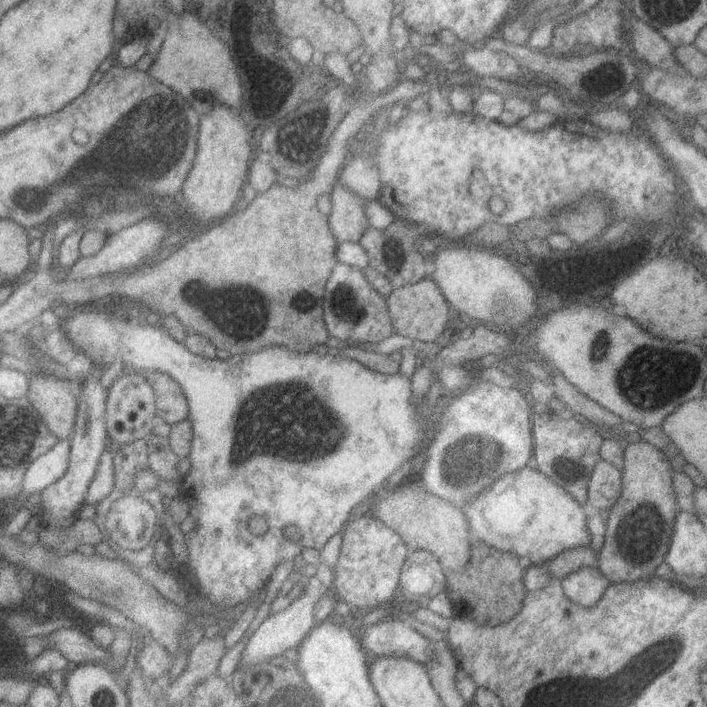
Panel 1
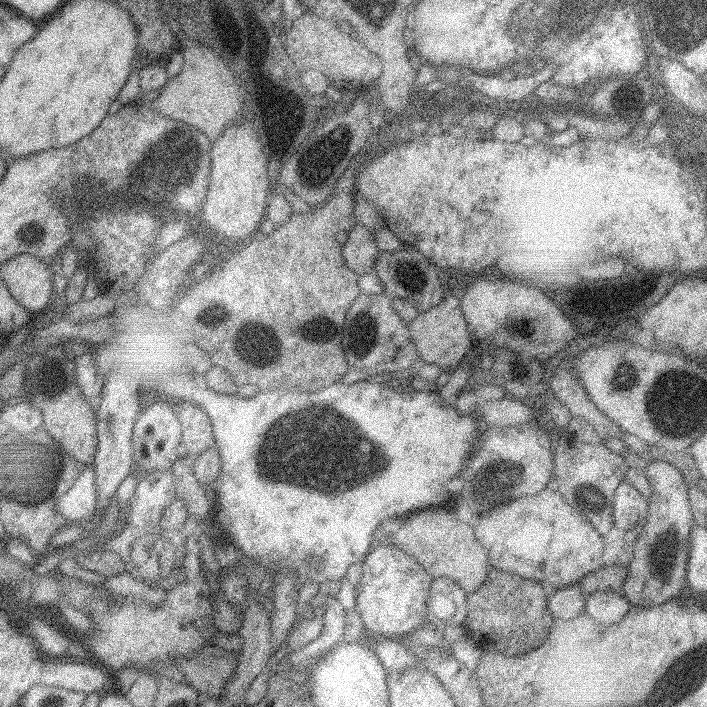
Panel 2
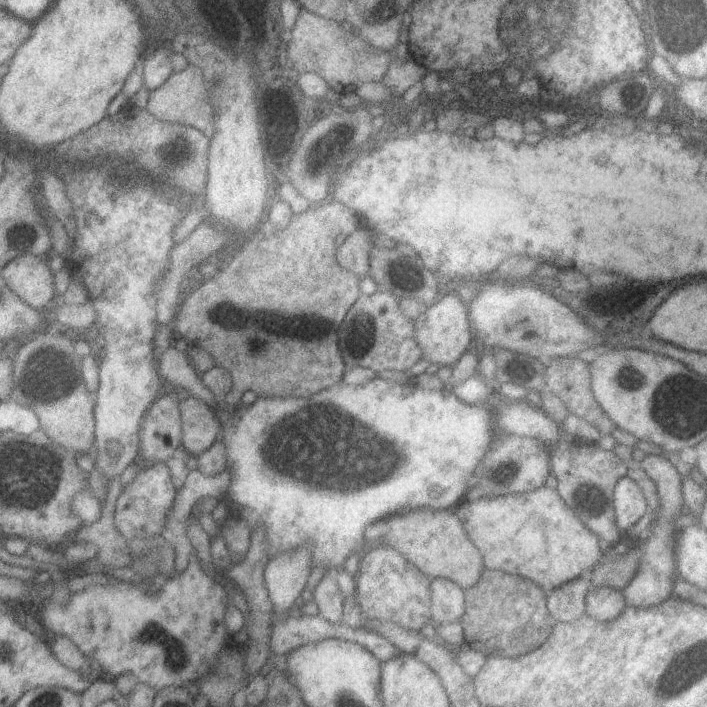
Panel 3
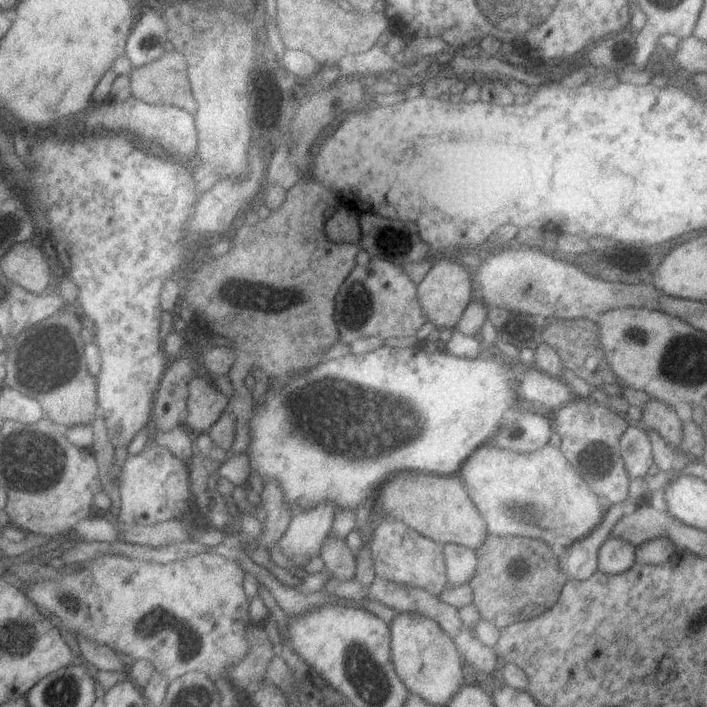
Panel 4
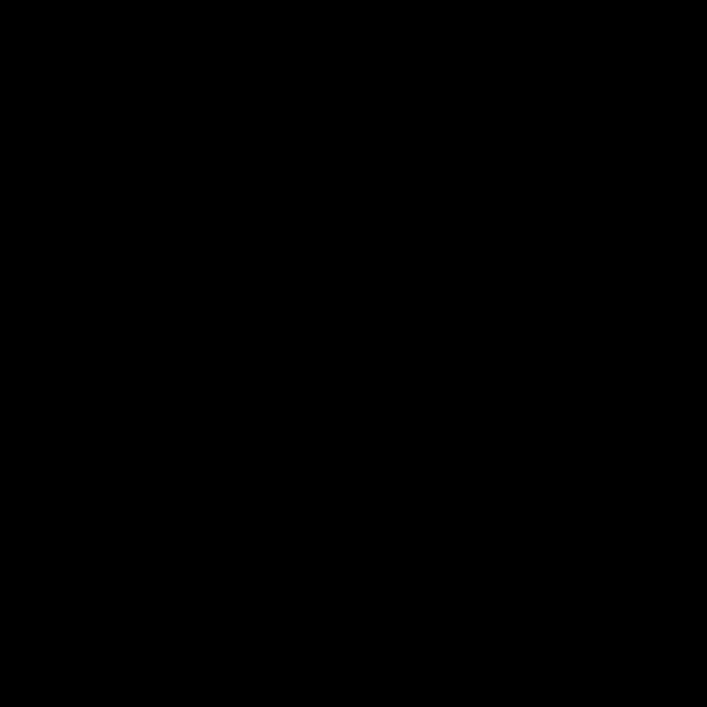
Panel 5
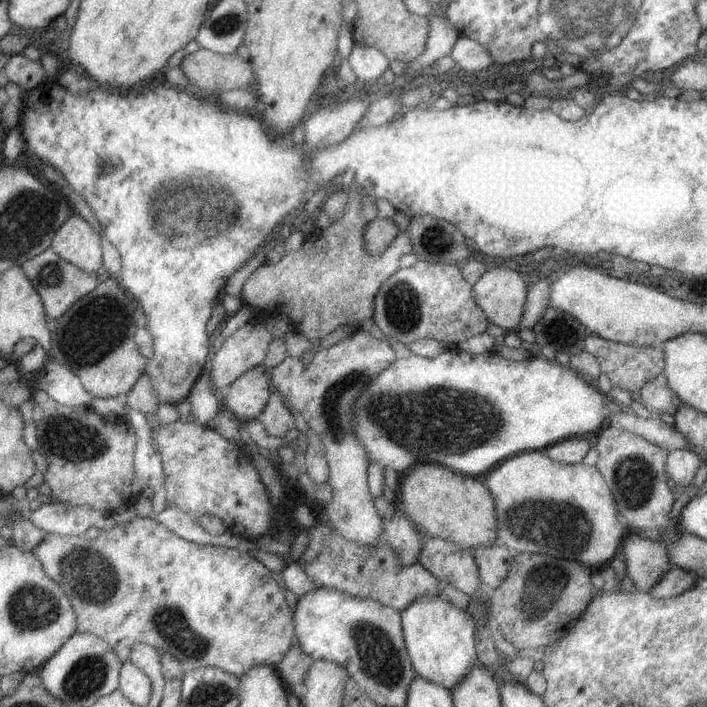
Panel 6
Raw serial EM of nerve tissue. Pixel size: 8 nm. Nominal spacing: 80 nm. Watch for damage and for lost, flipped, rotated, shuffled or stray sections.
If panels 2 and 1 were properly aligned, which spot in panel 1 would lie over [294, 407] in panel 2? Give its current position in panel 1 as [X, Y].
[272, 377]

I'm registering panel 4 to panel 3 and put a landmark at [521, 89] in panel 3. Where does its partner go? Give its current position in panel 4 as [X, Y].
[506, 51]

